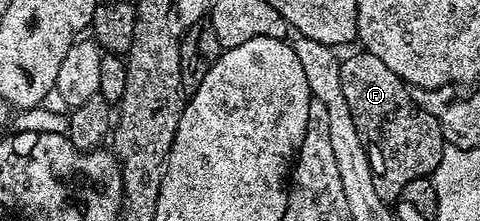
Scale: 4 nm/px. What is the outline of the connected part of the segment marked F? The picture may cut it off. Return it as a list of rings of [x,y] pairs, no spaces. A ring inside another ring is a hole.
[[[362,51],[360,55],[344,57],[341,60],[343,98],[347,98],[347,110],[351,110],[355,130],[365,147],[375,182],[375,194],[379,194],[379,198],[386,202],[395,202],[400,198],[401,191],[411,182],[432,177],[436,167],[439,166],[446,143],[436,119],[432,115],[424,116],[413,105],[413,100],[409,97],[410,89],[402,80],[391,70],[387,70],[387,66],[383,66],[383,62],[379,62],[379,58],[375,58],[369,52]]]

